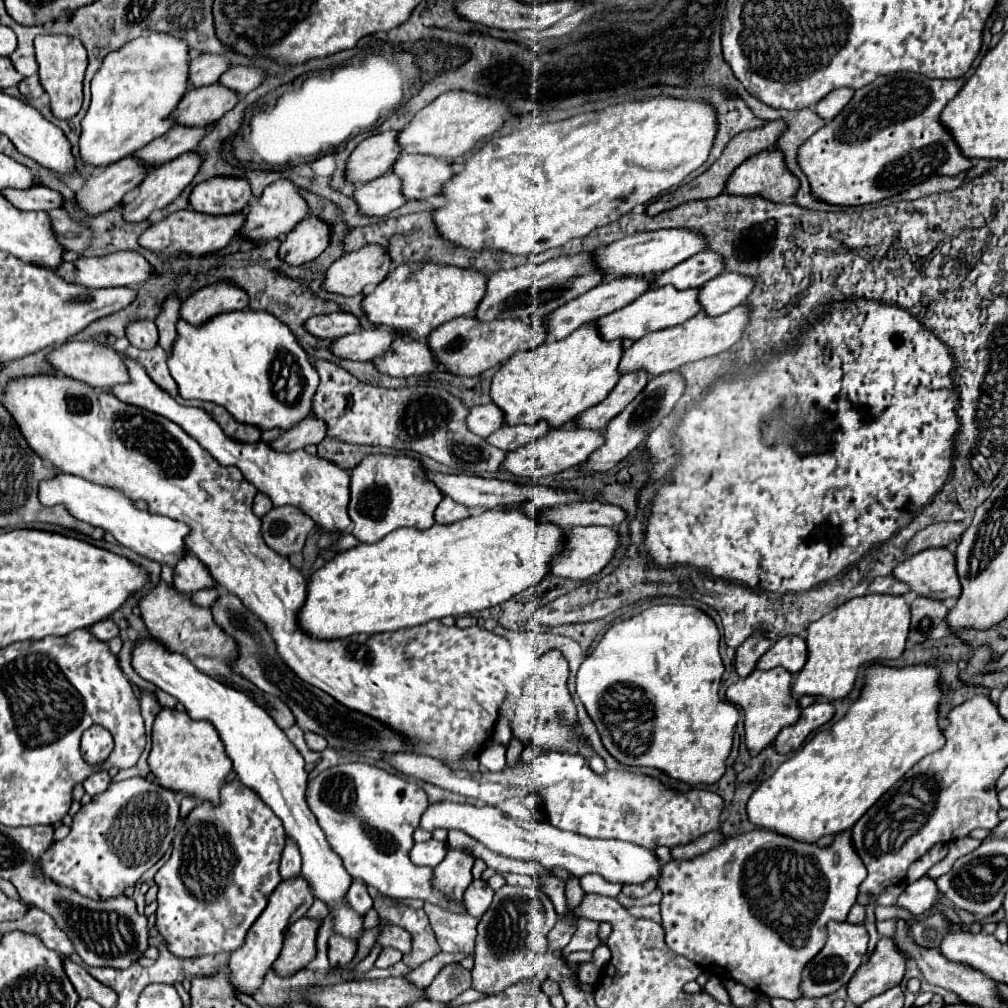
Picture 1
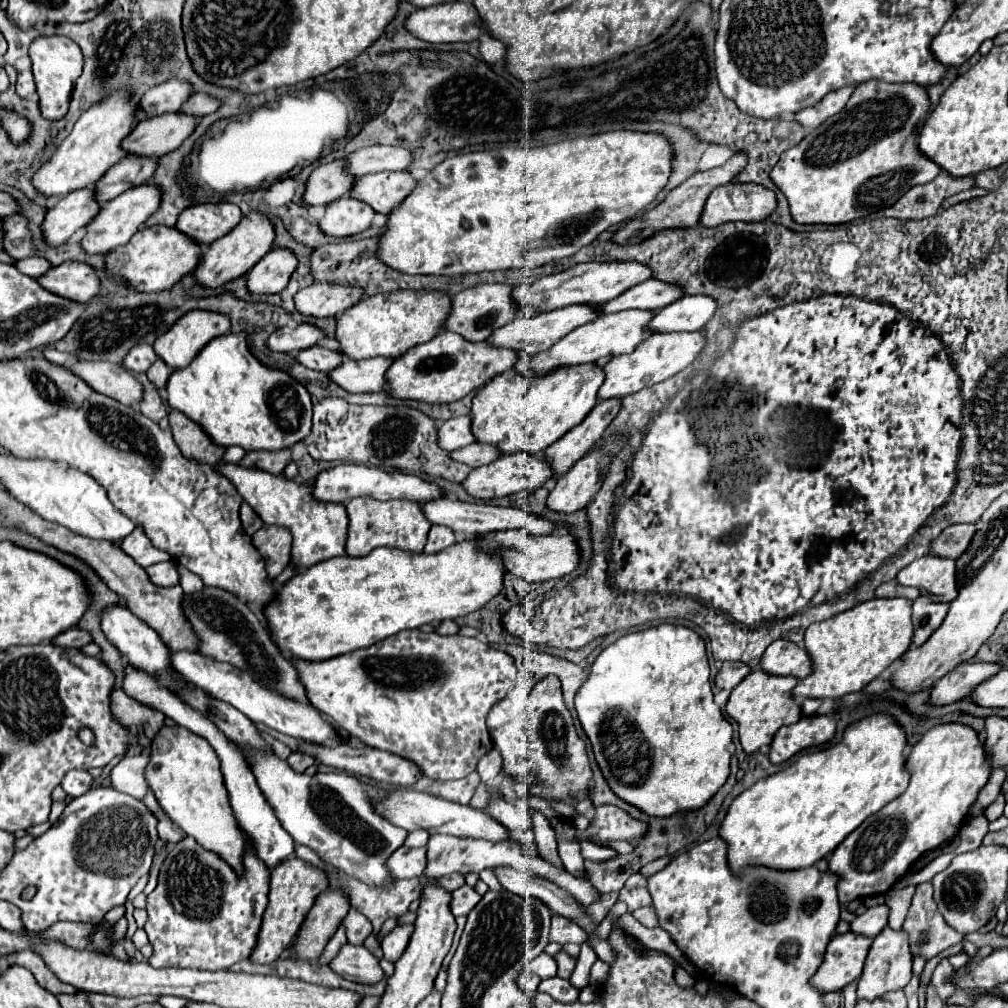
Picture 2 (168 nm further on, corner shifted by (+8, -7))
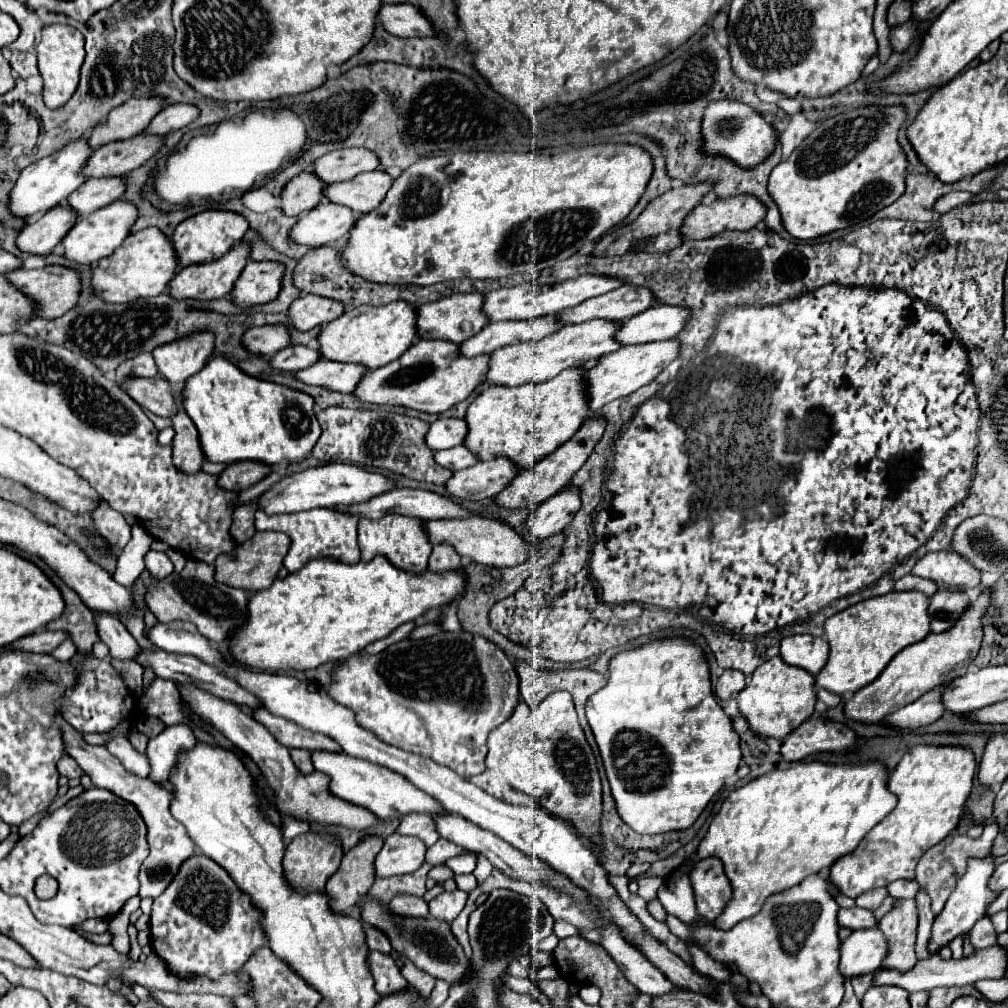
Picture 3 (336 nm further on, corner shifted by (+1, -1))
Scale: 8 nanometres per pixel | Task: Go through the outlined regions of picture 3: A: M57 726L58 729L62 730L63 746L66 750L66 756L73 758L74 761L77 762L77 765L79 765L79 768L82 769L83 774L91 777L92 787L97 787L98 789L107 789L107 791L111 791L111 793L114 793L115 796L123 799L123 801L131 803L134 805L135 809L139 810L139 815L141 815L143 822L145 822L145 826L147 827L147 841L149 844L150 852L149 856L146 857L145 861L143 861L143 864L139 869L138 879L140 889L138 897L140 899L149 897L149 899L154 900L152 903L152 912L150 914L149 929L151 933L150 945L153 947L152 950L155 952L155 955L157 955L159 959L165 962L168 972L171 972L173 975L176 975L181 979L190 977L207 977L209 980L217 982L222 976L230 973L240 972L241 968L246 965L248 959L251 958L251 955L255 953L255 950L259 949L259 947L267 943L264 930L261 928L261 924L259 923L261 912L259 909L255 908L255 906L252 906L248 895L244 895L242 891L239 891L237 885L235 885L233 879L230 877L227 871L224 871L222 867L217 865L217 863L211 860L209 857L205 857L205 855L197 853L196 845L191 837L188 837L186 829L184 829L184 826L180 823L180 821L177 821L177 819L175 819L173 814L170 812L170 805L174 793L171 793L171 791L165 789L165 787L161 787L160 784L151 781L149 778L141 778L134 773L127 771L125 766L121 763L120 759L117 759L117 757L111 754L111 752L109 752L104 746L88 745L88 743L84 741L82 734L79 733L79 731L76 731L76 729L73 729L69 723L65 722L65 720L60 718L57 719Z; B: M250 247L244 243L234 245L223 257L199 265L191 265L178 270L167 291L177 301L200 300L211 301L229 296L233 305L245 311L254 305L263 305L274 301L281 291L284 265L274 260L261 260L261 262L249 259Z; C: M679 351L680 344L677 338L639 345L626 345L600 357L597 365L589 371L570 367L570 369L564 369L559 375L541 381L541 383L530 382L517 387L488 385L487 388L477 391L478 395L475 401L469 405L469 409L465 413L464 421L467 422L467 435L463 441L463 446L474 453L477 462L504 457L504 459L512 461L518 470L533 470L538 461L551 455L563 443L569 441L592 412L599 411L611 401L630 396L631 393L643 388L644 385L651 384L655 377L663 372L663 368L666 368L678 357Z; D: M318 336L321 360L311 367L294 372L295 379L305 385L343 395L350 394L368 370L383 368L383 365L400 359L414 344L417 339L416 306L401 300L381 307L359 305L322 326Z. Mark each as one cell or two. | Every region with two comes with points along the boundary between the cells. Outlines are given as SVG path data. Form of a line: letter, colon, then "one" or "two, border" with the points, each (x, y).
A: two, border (197, 853), (190, 856), (178, 868), (172, 880), (154, 900)
B: two, border (249, 259), (234, 281), (229, 295)
C: two, border (583, 371), (582, 378), (586, 387), (586, 400), (590, 413)
D: two, border (321, 358), (361, 364), (367, 370)

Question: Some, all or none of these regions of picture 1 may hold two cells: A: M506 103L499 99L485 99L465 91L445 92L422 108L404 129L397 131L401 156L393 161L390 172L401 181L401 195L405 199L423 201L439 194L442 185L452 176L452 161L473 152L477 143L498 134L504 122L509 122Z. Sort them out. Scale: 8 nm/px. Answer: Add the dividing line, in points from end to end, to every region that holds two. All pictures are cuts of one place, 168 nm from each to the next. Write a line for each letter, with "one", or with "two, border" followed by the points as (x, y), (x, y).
A: two, border (401, 155), (425, 154), (431, 155), (434, 158), (448, 159), (451, 162)

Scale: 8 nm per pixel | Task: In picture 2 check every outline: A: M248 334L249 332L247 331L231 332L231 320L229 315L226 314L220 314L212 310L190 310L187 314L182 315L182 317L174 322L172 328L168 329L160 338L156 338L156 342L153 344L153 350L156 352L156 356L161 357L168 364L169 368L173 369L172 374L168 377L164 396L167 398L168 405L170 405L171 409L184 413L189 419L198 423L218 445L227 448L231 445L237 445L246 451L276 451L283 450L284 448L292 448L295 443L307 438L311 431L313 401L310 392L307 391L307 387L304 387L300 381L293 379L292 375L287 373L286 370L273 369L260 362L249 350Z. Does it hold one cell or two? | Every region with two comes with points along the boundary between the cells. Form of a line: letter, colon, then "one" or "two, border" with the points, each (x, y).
A: two, border (230, 332), (215, 337), (189, 363), (181, 369), (173, 370)

